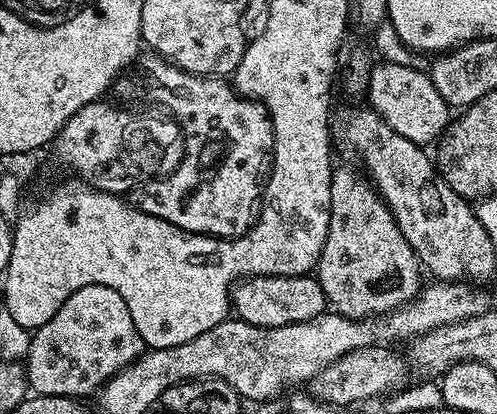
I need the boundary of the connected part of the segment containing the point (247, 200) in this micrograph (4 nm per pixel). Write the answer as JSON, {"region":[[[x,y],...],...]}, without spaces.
{"region":[[[145,55],[136,61],[137,77],[122,74],[113,81],[112,95],[115,94],[121,99],[118,101],[125,102],[130,88],[153,104],[166,104],[169,107],[168,115],[181,125],[181,130],[185,133],[185,153],[177,169],[169,173],[167,178],[140,185],[132,193],[132,203],[155,218],[163,218],[199,236],[242,236],[253,227],[255,209],[271,171],[273,123],[269,111],[258,100],[246,100],[245,97],[238,96],[232,83],[224,79],[216,76],[196,76],[176,68],[163,56]]]}

